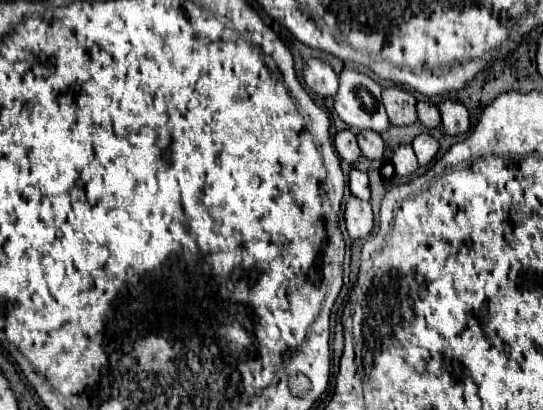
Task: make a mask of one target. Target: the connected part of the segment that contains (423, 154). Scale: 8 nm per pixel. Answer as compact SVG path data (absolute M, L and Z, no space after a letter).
M419 134L419 136L413 140L411 146L413 146L413 150L415 150L417 160L419 160L421 166L429 164L429 162L435 158L435 154L439 152L439 142L437 142L433 136L429 136L429 134Z

